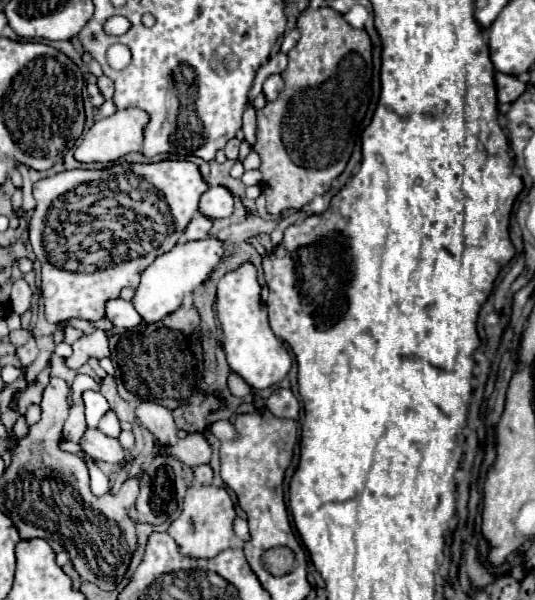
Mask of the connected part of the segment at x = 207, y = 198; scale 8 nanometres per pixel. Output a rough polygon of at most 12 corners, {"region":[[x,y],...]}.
{"region":[[211,186],[199,210],[211,218],[233,214],[235,198],[227,186]]}

